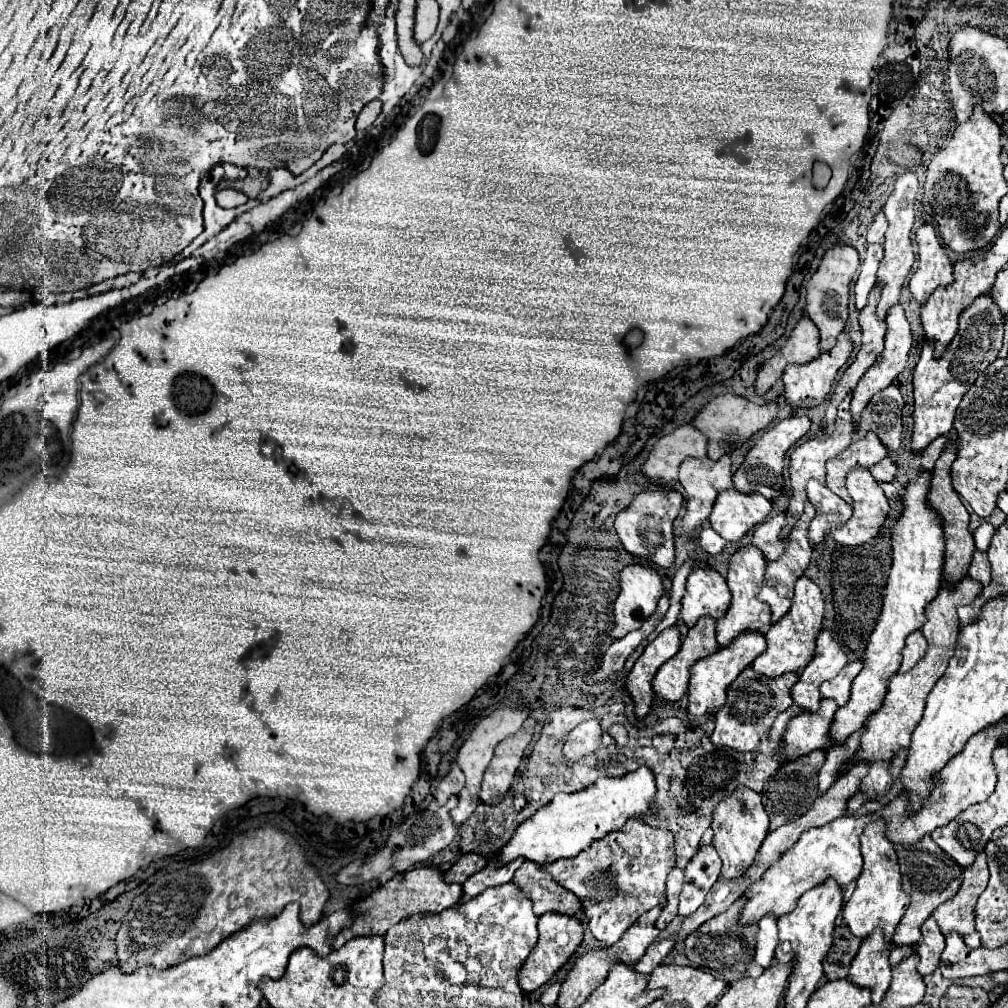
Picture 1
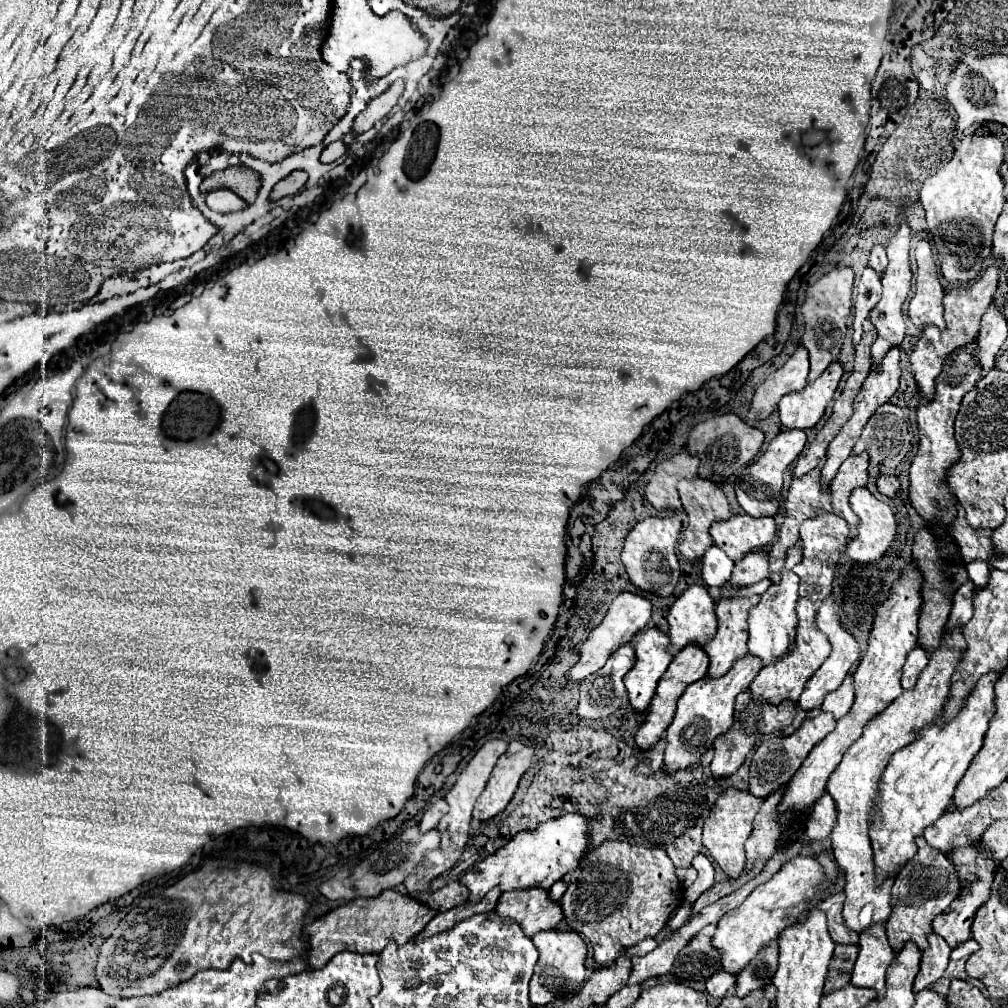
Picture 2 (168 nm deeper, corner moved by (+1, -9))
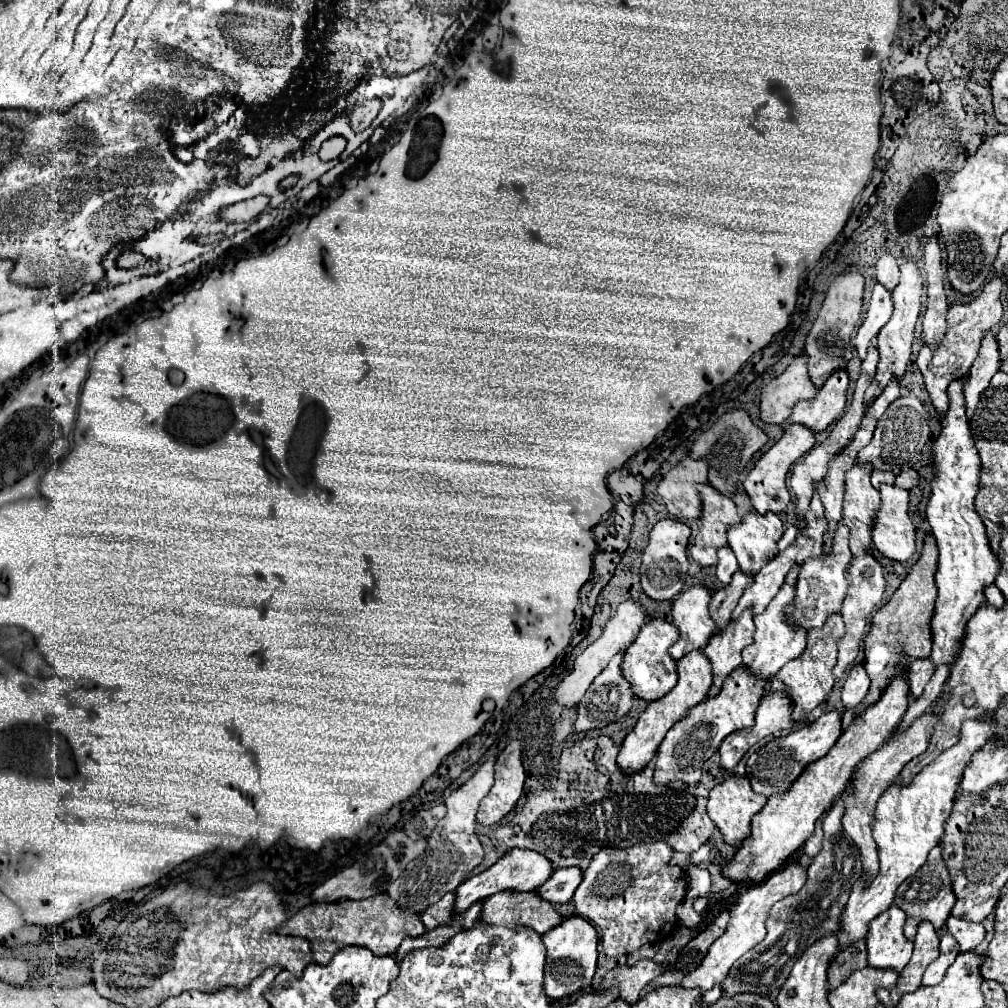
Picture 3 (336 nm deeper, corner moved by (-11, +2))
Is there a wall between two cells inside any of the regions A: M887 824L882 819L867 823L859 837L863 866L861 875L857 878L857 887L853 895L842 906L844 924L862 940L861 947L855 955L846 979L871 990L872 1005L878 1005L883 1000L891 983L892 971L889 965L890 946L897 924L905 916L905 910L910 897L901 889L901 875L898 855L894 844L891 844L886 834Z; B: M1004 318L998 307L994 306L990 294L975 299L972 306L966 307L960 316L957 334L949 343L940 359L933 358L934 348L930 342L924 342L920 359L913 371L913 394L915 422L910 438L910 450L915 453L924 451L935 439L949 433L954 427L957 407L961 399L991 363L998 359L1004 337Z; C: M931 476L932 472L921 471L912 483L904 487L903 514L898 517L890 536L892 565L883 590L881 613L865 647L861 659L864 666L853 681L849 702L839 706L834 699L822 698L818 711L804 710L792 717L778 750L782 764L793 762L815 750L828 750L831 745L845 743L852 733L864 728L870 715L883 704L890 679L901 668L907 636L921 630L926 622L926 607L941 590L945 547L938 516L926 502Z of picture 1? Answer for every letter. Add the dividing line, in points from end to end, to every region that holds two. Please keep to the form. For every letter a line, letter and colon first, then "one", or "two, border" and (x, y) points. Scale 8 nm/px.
A: two, border (861, 939), (874, 928), (879, 928), (890, 945)
B: one
C: two, border (840, 706), (833, 715), (828, 728), (831, 744)

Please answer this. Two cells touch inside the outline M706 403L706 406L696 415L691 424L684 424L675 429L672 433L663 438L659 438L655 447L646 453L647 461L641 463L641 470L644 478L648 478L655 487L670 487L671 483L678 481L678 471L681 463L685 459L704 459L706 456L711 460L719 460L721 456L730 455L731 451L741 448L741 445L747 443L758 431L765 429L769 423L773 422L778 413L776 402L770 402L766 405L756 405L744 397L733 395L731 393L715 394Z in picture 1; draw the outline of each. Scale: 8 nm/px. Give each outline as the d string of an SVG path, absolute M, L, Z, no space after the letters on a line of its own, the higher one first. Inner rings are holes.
M731 393L715 394L706 403L706 406L696 415L692 421L693 428L701 431L707 438L707 457L711 460L719 460L721 456L730 455L731 451L741 448L758 431L765 429L773 422L778 413L776 402L766 405L756 405L744 397Z
M684 424L672 433L659 438L655 447L646 453L647 461L641 463L644 478L648 478L655 487L670 487L671 483L678 481L678 471L685 459L704 459L707 455L707 438L705 435L693 428L692 424Z

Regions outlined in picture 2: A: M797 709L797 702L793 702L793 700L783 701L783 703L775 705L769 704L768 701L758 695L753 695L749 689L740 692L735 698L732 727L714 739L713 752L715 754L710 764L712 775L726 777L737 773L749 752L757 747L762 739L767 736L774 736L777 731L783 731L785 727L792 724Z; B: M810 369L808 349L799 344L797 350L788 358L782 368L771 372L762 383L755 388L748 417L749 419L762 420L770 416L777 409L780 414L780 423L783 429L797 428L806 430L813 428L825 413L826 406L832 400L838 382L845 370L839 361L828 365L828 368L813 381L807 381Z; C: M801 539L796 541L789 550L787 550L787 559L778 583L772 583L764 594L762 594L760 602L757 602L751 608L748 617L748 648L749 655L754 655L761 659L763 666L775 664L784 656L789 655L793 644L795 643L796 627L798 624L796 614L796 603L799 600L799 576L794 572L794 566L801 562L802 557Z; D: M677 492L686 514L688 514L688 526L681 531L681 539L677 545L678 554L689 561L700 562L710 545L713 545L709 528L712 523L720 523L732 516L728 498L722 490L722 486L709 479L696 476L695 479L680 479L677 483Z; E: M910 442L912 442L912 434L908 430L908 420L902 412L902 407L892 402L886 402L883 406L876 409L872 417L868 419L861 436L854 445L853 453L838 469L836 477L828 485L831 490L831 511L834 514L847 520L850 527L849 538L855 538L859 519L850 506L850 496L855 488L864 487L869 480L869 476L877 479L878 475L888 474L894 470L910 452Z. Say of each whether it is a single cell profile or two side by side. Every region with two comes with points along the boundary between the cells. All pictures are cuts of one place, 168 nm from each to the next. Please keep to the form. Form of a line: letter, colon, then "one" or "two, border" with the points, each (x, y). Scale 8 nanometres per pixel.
A: one
B: two, border (807, 381), (800, 389), (786, 393), (779, 400), (776, 405), (777, 408)
C: one
D: one
E: two, border (853, 453), (861, 451), (867, 453), (867, 472), (869, 475)

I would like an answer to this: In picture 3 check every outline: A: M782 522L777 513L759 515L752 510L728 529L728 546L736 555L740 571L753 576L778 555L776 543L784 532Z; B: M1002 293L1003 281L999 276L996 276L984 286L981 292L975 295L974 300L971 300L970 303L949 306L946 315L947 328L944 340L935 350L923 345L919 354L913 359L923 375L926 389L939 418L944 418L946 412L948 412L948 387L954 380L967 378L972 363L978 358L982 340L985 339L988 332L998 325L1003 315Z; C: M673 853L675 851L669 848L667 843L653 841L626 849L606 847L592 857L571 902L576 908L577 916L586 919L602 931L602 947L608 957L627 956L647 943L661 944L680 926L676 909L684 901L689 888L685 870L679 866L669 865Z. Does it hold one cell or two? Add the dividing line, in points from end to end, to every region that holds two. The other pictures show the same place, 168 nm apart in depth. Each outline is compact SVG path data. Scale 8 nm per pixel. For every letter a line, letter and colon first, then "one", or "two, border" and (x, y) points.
A: one
B: one
C: one

